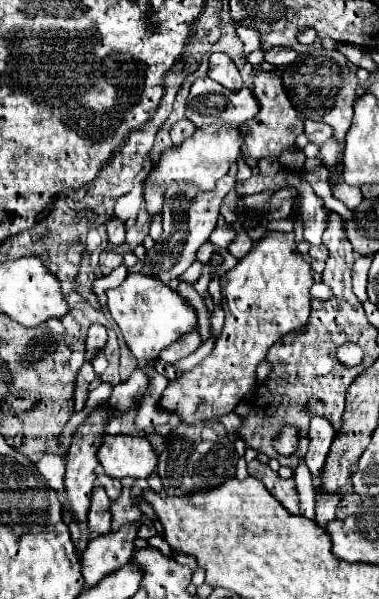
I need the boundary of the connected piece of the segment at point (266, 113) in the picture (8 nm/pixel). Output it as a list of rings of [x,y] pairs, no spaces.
[[[267,71],[257,73],[253,79],[253,93],[255,97],[259,97],[261,111],[259,111],[259,117],[255,117],[255,121],[249,121],[241,129],[241,135],[243,135],[241,155],[253,157],[253,159],[263,159],[263,157],[279,159],[281,153],[289,149],[289,145],[295,143],[295,137],[303,131],[303,123],[295,113],[291,101],[287,101],[287,93],[283,93],[281,79],[277,79],[275,73],[267,73]]]

